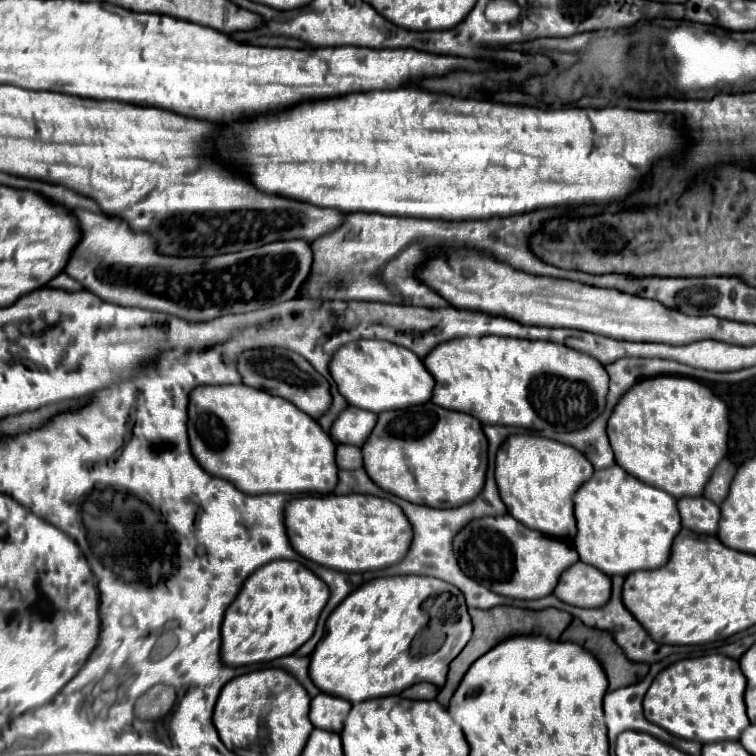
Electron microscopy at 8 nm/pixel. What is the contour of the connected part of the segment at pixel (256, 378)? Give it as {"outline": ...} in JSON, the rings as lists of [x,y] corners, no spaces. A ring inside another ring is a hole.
{"outline":[[[273,347],[273,349],[249,349],[243,351],[243,355],[237,355],[237,371],[241,375],[241,381],[249,387],[273,393],[277,397],[283,397],[291,403],[295,403],[297,409],[307,413],[313,419],[319,419],[329,405],[331,405],[331,393],[329,393],[329,383],[311,367],[307,359],[301,355]]]}

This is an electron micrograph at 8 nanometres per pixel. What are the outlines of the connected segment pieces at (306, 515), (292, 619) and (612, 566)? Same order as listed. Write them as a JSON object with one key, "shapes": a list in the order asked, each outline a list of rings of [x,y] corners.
{"shapes":[[[[359,493],[291,499],[285,505],[285,531],[301,557],[343,573],[395,565],[405,557],[411,543],[411,525],[393,501]]],[[[279,559],[259,567],[249,575],[225,611],[221,625],[221,661],[229,667],[241,667],[293,655],[313,635],[327,599],[327,585],[297,561]]],[[[621,467],[595,471],[593,477],[573,495],[573,513],[577,535],[573,549],[583,563],[589,563],[605,575],[629,575],[641,569],[663,567],[669,559],[673,537],[681,529],[677,499],[647,485]]]]}

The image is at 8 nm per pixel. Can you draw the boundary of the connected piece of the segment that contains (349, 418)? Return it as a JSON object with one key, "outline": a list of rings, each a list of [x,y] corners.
{"outline":[[[347,407],[331,425],[329,437],[333,443],[345,443],[345,445],[357,445],[361,447],[365,439],[369,437],[371,429],[375,427],[377,415],[365,409],[357,407]]]}

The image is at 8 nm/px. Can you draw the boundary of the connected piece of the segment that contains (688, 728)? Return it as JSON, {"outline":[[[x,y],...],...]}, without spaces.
{"outline":[[[705,655],[697,659],[681,659],[655,677],[643,699],[645,717],[681,739],[699,743],[739,739],[745,727],[751,725],[743,703],[745,683],[739,663],[731,657]]]}

